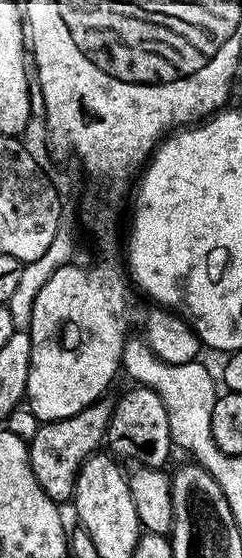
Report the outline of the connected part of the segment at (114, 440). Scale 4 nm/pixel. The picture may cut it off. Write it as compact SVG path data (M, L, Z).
M137 385L132 389L136 390L126 391L112 406L112 419L108 421L106 435L107 449L120 460L133 458L140 466L163 467L163 462L174 453L166 404L162 404L160 397L146 386Z

